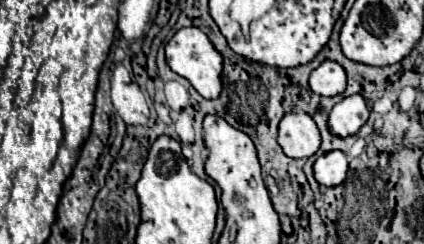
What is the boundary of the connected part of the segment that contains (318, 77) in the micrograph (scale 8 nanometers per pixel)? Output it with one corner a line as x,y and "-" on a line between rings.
324,60
310,74
310,88
320,96
336,96
346,90
346,72
334,60

